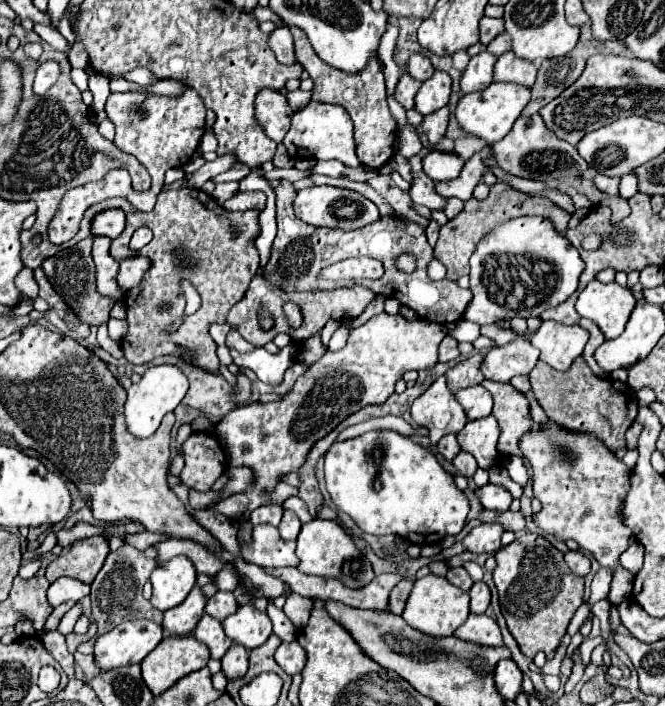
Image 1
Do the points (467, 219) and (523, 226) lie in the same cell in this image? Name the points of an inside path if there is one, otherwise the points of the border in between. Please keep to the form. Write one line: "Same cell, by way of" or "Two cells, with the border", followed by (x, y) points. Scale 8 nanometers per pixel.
Two cells, with the border (470, 260), (481, 239), (491, 229), (517, 217), (546, 217), (552, 221), (553, 227), (562, 234)

